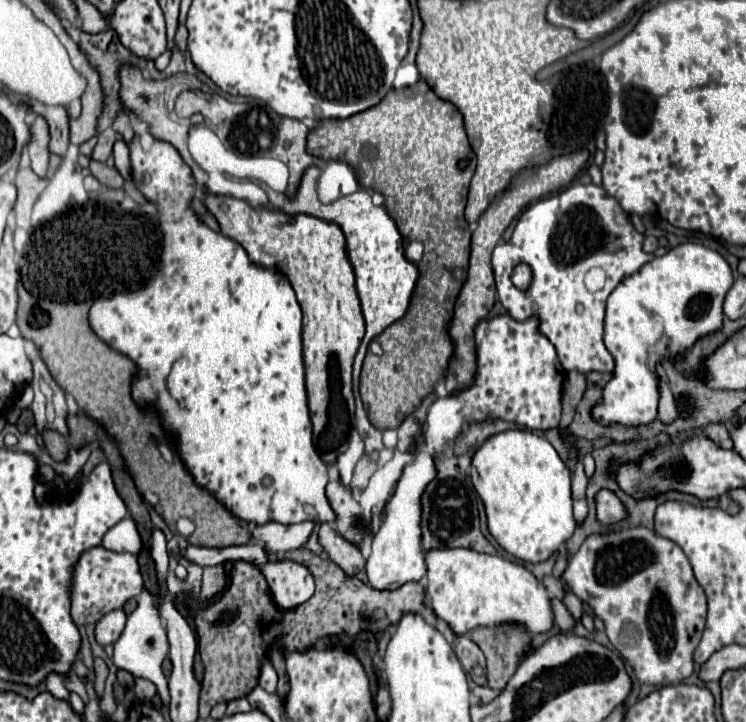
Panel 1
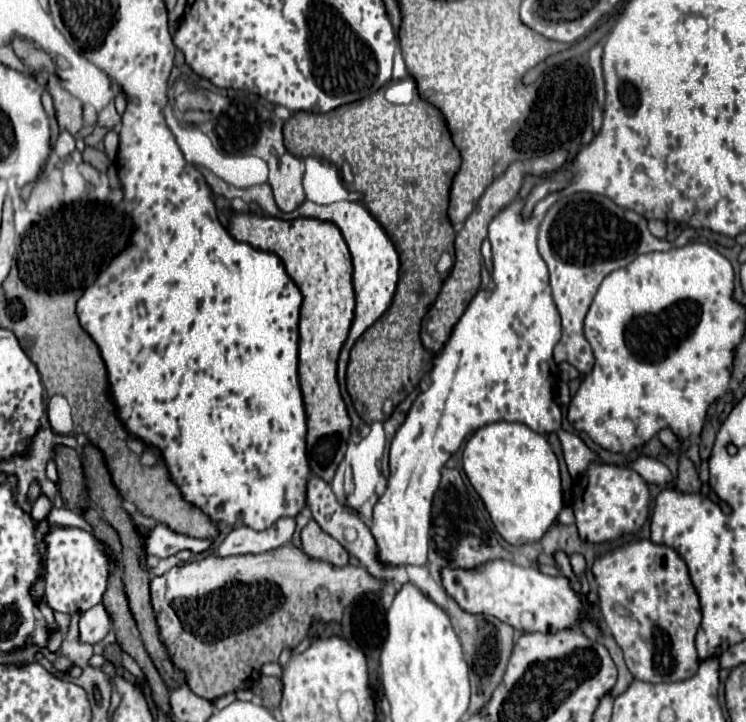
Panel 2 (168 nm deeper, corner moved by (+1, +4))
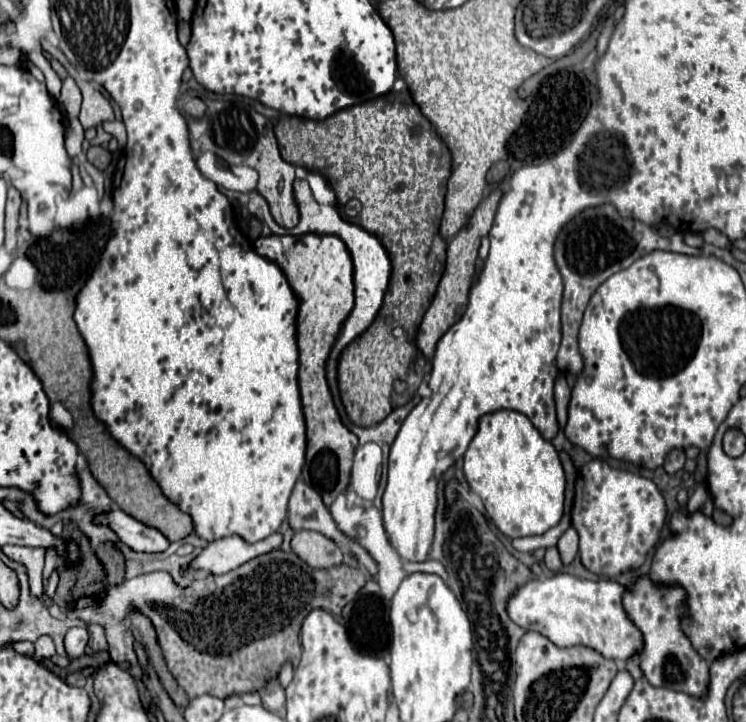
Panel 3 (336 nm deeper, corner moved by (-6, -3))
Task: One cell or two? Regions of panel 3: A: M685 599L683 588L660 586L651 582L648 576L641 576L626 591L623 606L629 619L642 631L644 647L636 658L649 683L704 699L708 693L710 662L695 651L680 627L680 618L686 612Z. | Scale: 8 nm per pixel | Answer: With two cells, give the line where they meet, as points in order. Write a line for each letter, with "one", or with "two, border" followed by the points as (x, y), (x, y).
A: one

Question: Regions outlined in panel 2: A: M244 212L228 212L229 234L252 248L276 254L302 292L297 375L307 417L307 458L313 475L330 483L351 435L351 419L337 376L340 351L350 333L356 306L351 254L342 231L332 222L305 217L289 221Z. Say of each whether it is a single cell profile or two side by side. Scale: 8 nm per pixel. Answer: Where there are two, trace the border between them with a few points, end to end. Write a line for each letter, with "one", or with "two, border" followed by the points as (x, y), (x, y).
A: one

